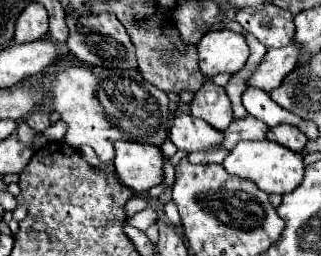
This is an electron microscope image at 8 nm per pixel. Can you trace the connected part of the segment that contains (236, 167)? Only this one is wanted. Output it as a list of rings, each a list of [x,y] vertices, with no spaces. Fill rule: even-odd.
[[[261,140],[261,142],[239,142],[229,156],[223,160],[223,168],[239,178],[251,180],[265,194],[287,194],[303,180],[303,156],[287,150],[281,144]]]

